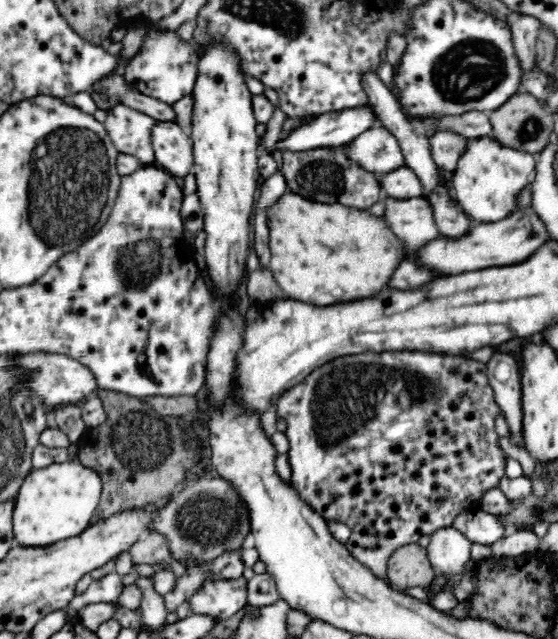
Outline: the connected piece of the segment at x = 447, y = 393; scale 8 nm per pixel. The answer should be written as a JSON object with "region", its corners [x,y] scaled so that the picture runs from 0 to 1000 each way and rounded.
{"region":[[[722,548],[722,549],[692,549],[683,552],[674,551],[654,551],[640,556],[624,556],[615,559],[600,560],[597,565],[586,567],[582,571],[570,574],[545,590],[545,596],[534,598],[534,603],[527,603],[523,609],[514,609],[507,617],[502,618],[496,628],[496,651],[502,656],[513,656],[513,662],[516,662],[516,668],[511,674],[513,684],[516,685],[520,700],[514,706],[518,712],[518,723],[523,732],[523,746],[522,757],[534,767],[534,773],[541,776],[541,782],[559,797],[565,797],[570,801],[570,806],[584,811],[586,815],[591,812],[599,812],[599,815],[609,815],[609,818],[620,818],[627,826],[627,839],[616,853],[624,858],[624,864],[634,870],[634,875],[642,876],[645,883],[656,886],[670,901],[677,903],[677,906],[692,908],[692,914],[699,915],[697,908],[694,906],[694,878],[697,872],[703,869],[703,864],[708,859],[719,858],[720,854],[747,850],[753,840],[760,840],[760,837],[774,837],[778,831],[789,828],[792,825],[806,825],[812,820],[814,811],[832,800],[841,800],[842,797],[855,795],[860,781],[867,778],[867,772],[871,768],[878,768],[878,765],[892,765],[896,751],[907,745],[905,743],[905,728],[907,720],[914,715],[907,712],[903,704],[896,700],[894,682],[889,676],[887,659],[894,653],[901,653],[905,657],[905,643],[898,642],[898,637],[887,628],[887,613],[878,603],[875,588],[871,587],[871,581],[867,579],[867,571],[860,565],[849,565],[846,562],[835,562],[824,557],[806,557],[806,556],[792,556],[792,554],[778,554],[746,548]]]}

